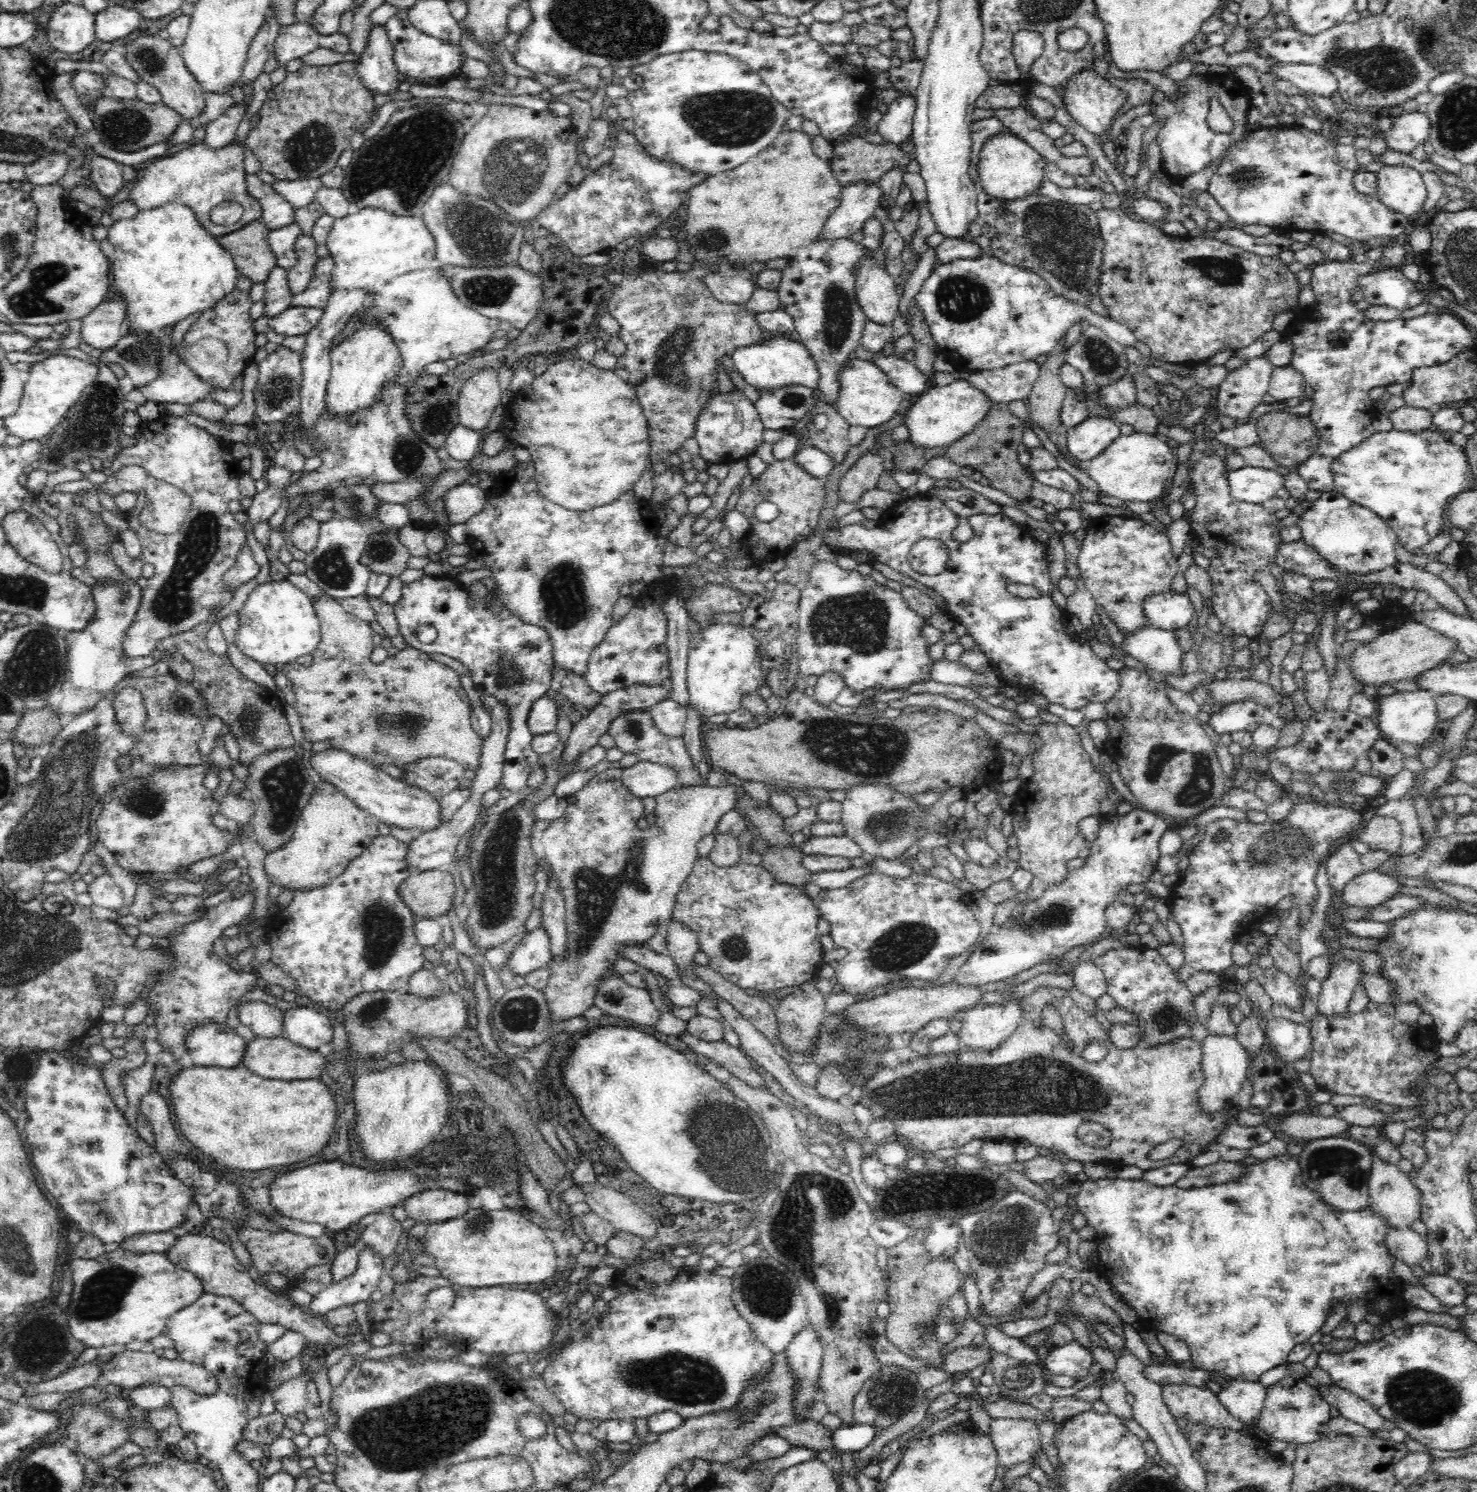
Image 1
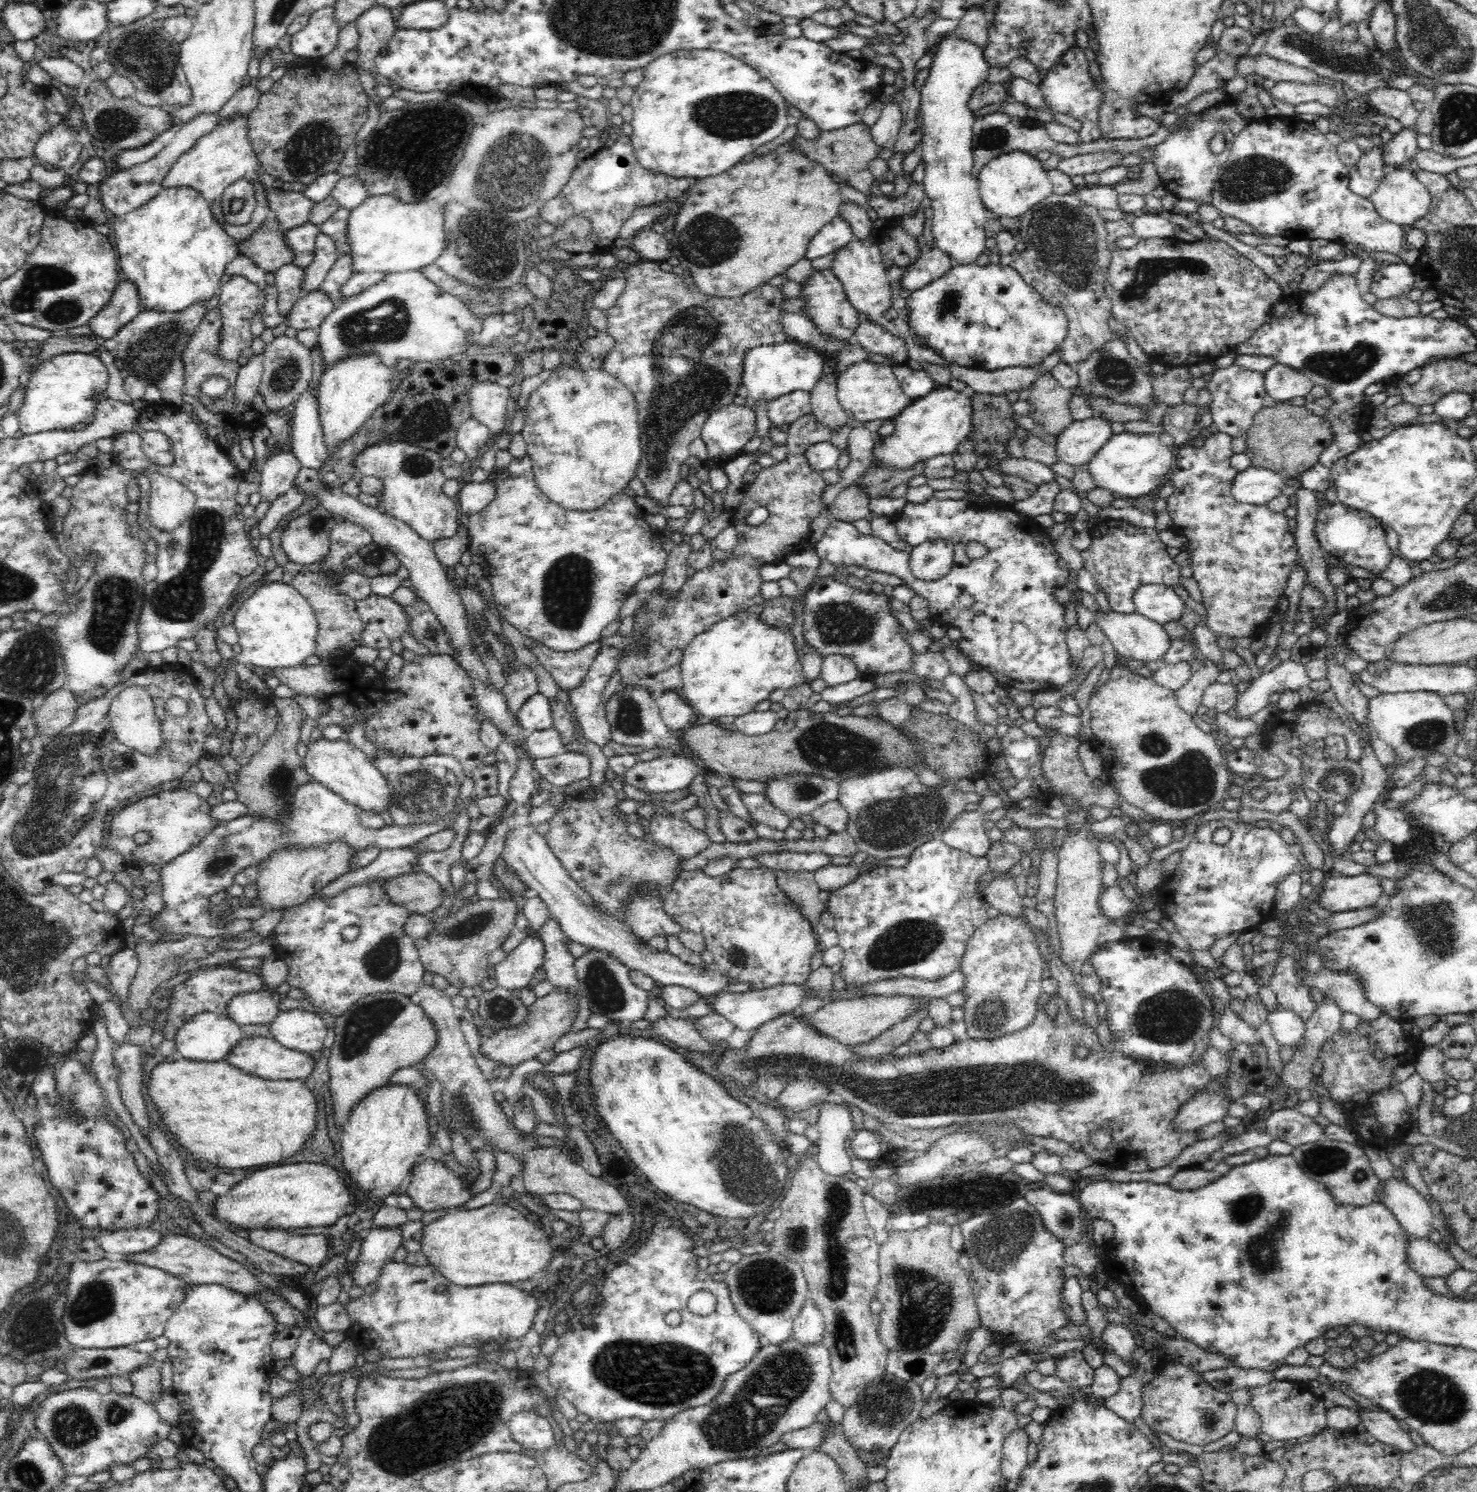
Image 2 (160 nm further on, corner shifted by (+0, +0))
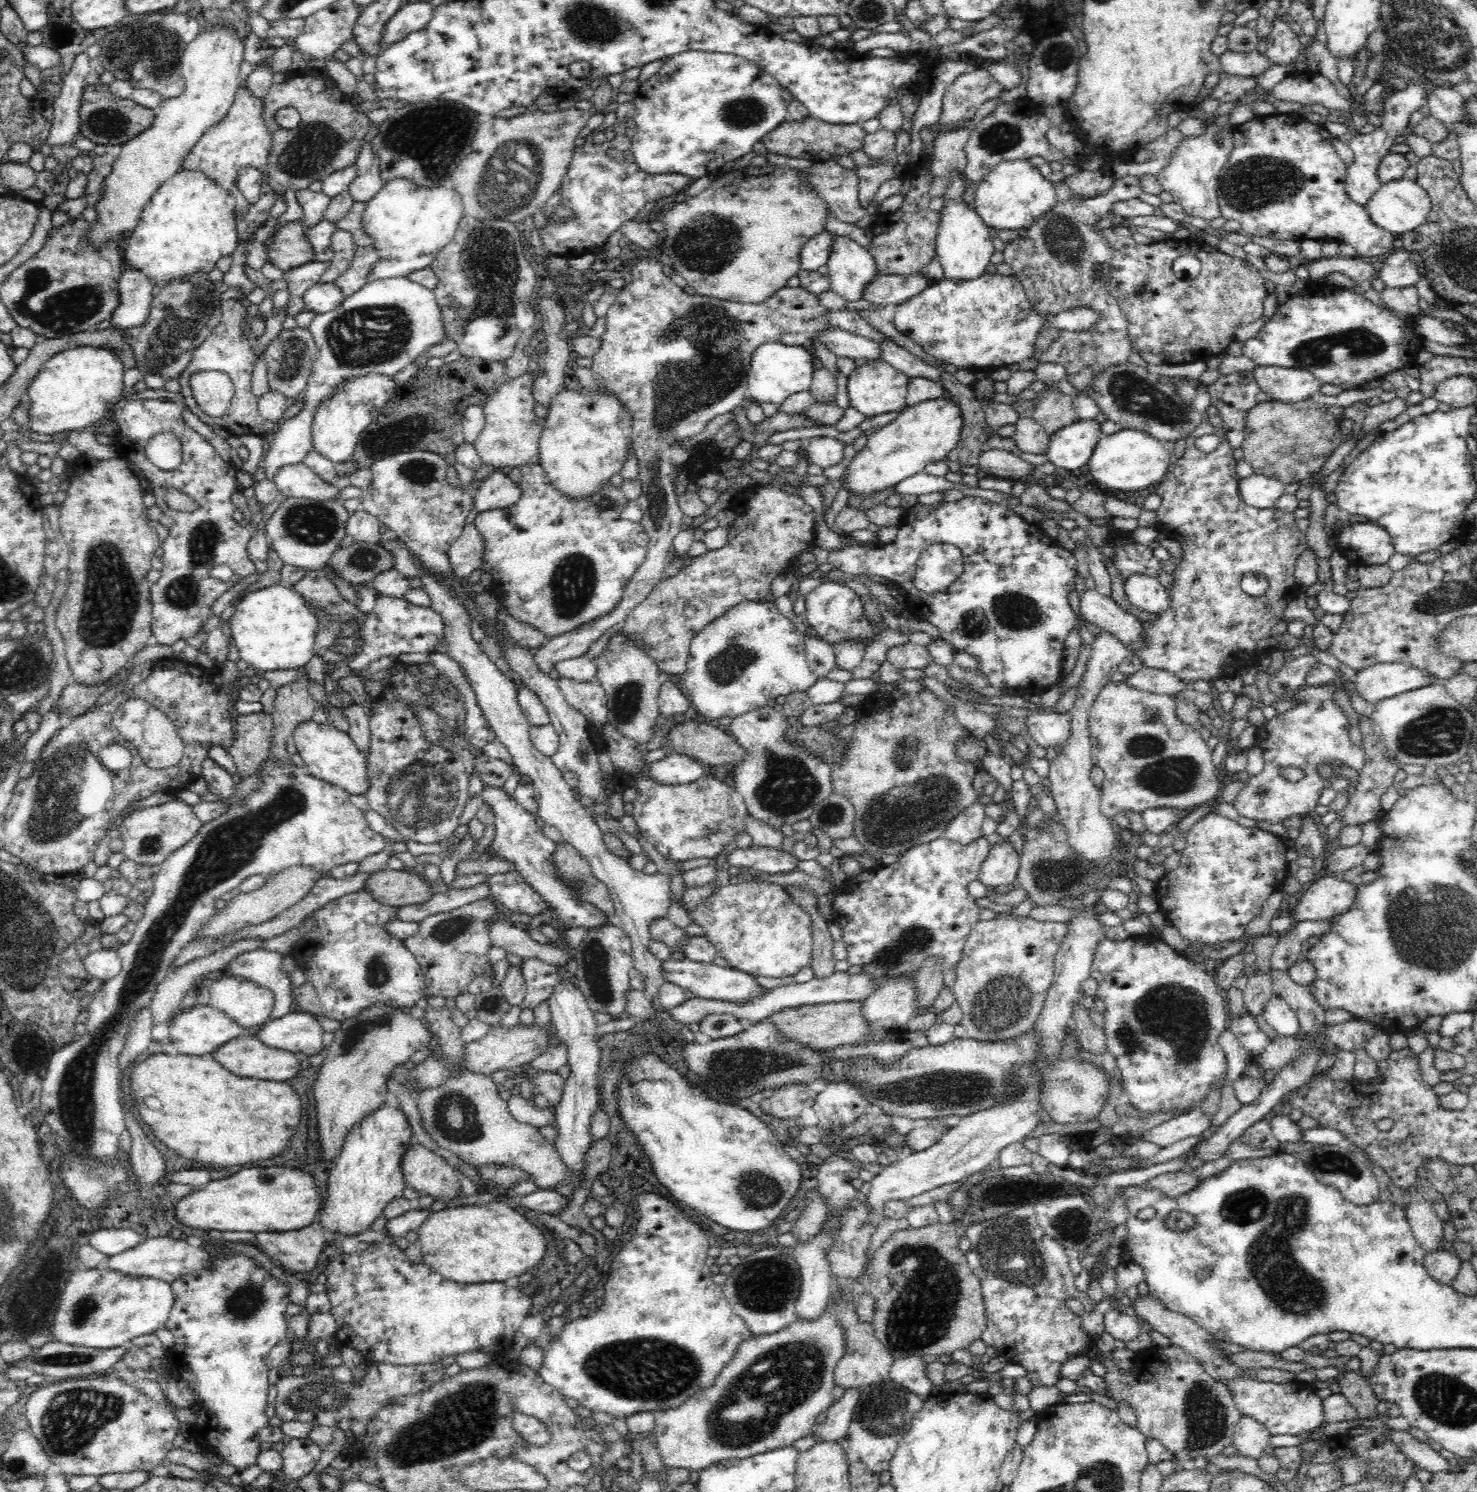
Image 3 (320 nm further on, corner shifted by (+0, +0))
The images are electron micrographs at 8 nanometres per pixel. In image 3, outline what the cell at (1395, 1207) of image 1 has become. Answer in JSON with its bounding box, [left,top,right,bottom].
[1404,1198,1444,1252]

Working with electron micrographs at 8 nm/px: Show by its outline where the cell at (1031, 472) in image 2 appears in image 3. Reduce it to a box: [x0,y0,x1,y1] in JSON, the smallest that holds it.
[979,448,1036,479]

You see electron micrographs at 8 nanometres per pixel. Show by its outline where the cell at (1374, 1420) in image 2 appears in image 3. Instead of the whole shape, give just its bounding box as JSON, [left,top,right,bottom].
[1388,1430,1456,1474]

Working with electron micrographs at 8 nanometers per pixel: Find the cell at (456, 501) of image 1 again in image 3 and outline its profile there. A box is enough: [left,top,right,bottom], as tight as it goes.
[472,470,522,513]

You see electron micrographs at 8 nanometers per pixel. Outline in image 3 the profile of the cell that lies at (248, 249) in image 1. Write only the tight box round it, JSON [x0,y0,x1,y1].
[266,219,315,271]

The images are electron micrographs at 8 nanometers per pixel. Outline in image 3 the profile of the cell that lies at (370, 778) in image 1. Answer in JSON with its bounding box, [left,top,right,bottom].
[291,719,368,795]

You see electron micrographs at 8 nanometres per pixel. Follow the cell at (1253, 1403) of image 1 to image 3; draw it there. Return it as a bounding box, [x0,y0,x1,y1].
[1231,1416,1270,1461]

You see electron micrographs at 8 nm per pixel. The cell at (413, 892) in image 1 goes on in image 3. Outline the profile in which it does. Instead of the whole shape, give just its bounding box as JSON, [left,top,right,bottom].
[363,868,433,907]

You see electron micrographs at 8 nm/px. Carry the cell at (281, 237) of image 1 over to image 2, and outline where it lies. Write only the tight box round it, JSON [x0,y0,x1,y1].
[285,222,320,267]

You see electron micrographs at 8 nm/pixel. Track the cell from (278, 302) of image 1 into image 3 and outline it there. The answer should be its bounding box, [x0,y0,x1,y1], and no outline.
[284,261,330,316]

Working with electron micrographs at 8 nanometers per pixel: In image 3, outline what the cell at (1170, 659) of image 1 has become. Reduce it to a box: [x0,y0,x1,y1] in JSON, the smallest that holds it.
[1080,590,1145,652]

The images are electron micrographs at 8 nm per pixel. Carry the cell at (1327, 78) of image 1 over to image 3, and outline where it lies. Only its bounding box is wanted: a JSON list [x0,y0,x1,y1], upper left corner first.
[1219,50,1272,77]

